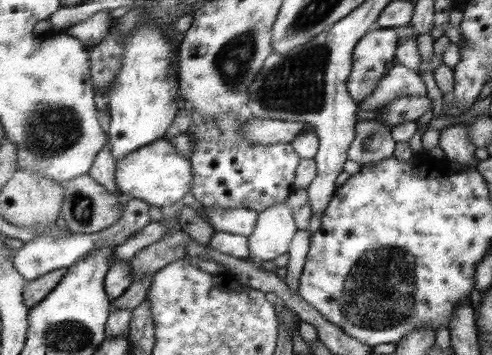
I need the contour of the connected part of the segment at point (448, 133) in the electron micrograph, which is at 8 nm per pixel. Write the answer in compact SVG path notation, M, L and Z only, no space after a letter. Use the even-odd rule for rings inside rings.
M462 123L445 126L439 132L439 142L436 146L443 151L445 160L463 165L463 170L473 170L476 165L473 160L476 148L467 137L467 130L468 128Z

